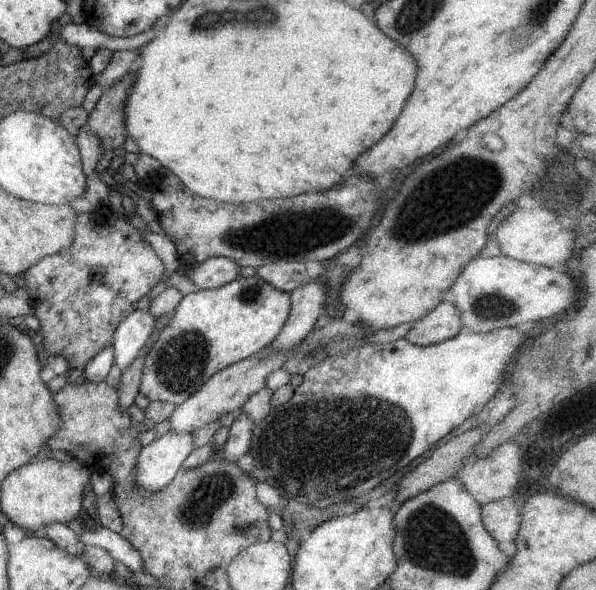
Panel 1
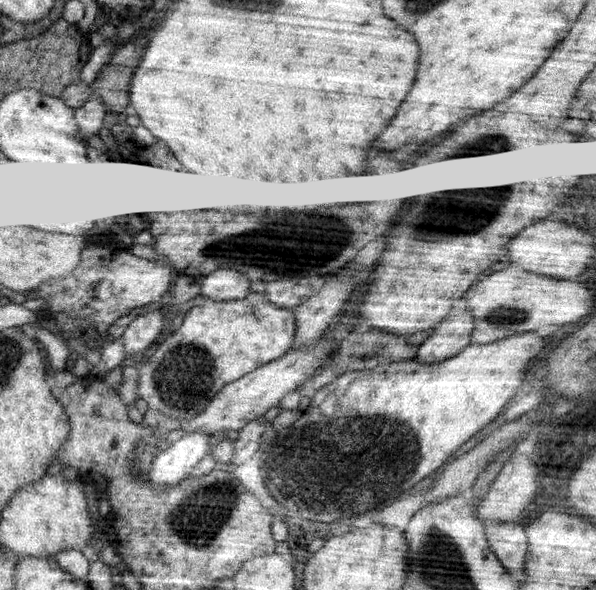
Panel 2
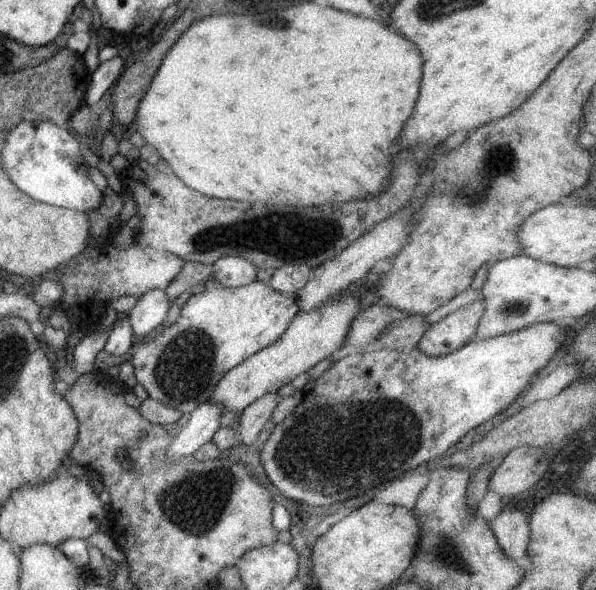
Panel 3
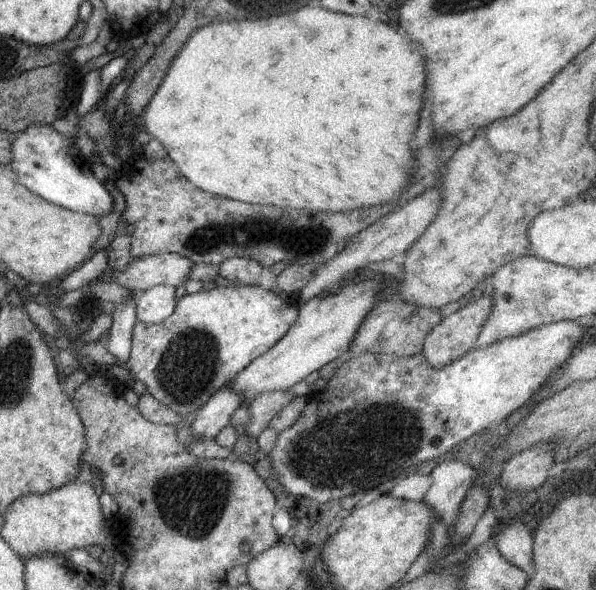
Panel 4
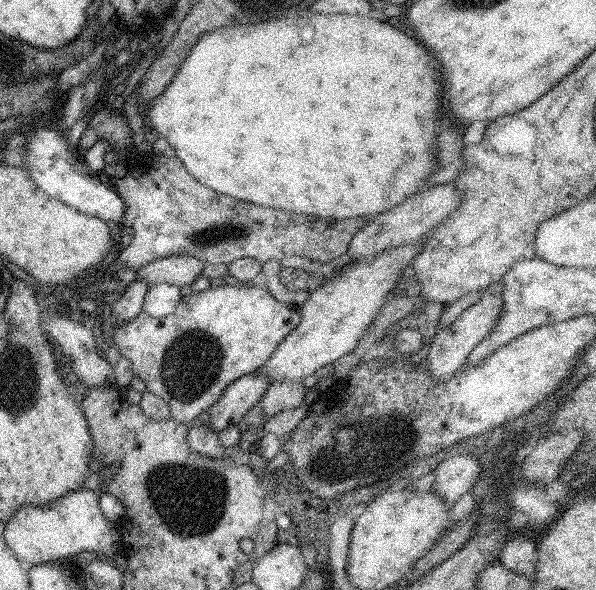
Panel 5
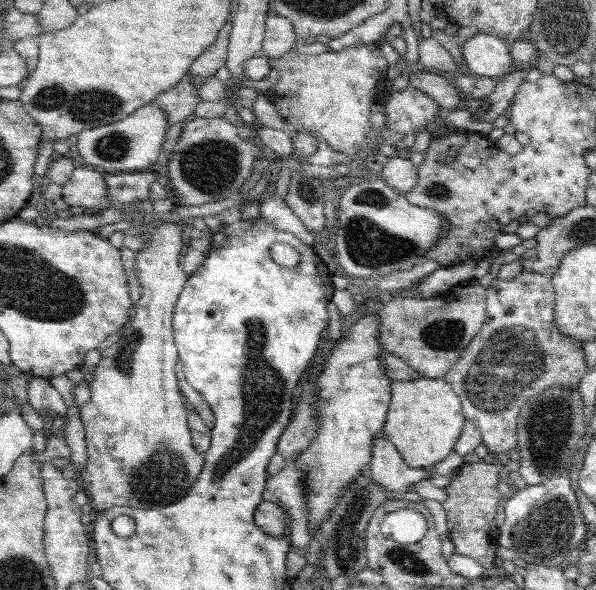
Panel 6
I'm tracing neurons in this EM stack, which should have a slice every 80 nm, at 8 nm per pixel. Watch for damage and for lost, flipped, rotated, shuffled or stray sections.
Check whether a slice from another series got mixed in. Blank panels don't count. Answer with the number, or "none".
6

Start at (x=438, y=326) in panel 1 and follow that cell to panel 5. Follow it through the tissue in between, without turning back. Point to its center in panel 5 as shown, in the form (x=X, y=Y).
(x=449, y=347)

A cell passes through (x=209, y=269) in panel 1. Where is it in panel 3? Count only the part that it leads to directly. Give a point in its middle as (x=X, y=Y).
(x=230, y=271)

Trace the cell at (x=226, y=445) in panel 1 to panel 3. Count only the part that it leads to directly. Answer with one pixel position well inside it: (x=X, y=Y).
(x=256, y=415)

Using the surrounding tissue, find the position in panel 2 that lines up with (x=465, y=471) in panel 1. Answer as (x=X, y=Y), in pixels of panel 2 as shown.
(x=467, y=489)

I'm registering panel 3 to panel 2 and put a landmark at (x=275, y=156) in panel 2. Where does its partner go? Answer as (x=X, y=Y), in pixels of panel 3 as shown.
(x=276, y=169)

